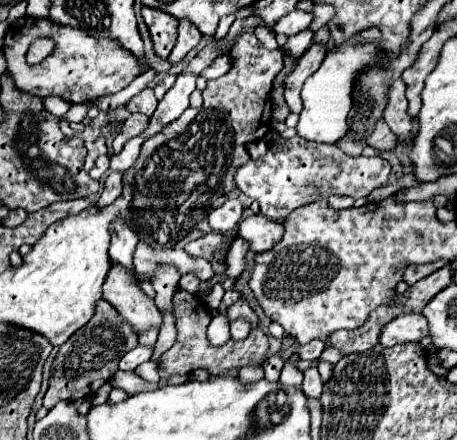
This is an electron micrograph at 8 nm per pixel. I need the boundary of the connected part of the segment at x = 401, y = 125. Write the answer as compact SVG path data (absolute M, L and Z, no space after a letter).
M394 80L392 86L390 86L390 92L388 92L388 104L386 104L386 110L382 114L384 122L390 126L390 130L398 136L398 140L406 140L410 138L412 134L412 118L408 118L408 102L406 102L406 96L404 96L404 82L400 80Z

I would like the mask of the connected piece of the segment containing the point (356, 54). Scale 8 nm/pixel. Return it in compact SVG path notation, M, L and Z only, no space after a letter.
M366 30L364 34L360 34L366 42L362 44L344 44L336 50L330 50L330 54L324 58L322 66L308 78L308 82L302 88L302 102L304 102L304 110L300 112L300 120L296 124L296 132L300 138L304 140L314 140L314 142L324 142L324 144L336 144L340 142L346 132L348 132L348 124L346 124L346 116L348 110L352 108L352 86L356 76L366 68L366 66L374 66L376 58L374 52L378 52L378 38L380 38L380 30Z

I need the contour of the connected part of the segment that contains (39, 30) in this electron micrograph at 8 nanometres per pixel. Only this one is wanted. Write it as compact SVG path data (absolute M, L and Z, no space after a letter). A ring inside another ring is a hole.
M20 18L12 22L6 30L4 48L2 48L6 62L8 62L8 74L14 80L14 86L22 92L28 92L38 98L46 96L58 96L70 104L80 104L88 100L96 100L106 94L116 94L124 90L140 70L140 64L136 58L120 48L114 40L108 38L92 38L86 32L70 26L60 26L48 18ZM38 38L50 38L56 42L56 50L42 60L40 64L30 66L24 62L28 46Z

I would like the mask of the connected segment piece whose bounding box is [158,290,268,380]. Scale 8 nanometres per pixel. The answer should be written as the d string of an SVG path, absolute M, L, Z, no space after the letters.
M178 290L174 296L174 316L176 316L177 339L175 344L166 351L160 360L158 373L161 379L168 380L175 374L190 374L196 368L210 370L212 376L220 376L230 368L242 368L242 366L258 366L262 364L262 358L268 350L268 336L262 332L262 328L254 328L246 340L234 342L228 340L224 346L212 346L206 338L206 326L210 324L210 312L198 296Z

